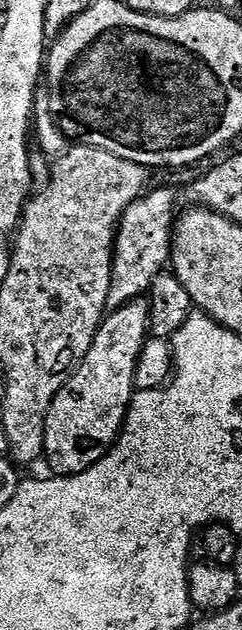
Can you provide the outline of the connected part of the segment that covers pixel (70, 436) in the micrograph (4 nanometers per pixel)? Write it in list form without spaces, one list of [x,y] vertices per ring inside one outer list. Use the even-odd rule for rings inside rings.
[[[148,298],[133,299],[126,307],[110,310],[101,320],[87,357],[59,389],[47,413],[43,459],[49,462],[54,476],[83,473],[113,448],[135,394],[133,378],[140,351],[149,338]]]

